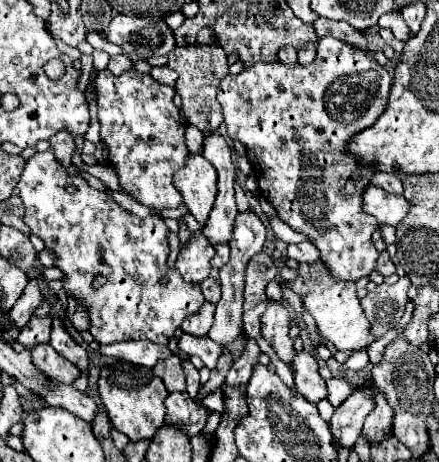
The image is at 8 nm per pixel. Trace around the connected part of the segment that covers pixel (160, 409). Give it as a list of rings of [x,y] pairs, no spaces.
[[[131,363],[109,365],[99,379],[99,395],[103,405],[107,407],[113,427],[125,433],[133,443],[141,439],[153,439],[157,429],[165,425],[167,409],[163,401],[169,391],[161,383],[161,379],[155,377],[153,371],[147,367],[133,367]]]

